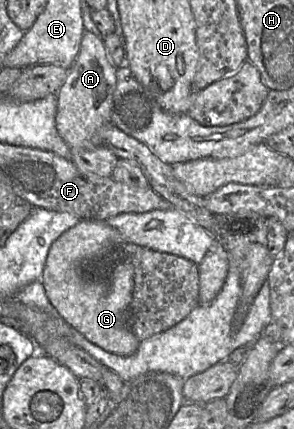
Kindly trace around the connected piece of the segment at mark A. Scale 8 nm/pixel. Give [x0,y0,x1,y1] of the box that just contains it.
[56,31,117,148]

